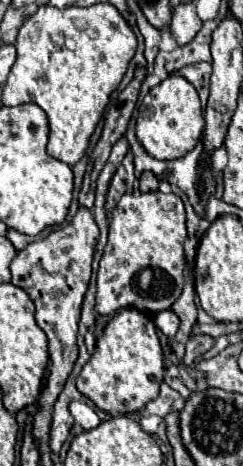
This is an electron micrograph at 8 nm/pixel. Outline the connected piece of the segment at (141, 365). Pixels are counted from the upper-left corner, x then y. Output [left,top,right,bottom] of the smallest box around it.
[77,308,163,414]

